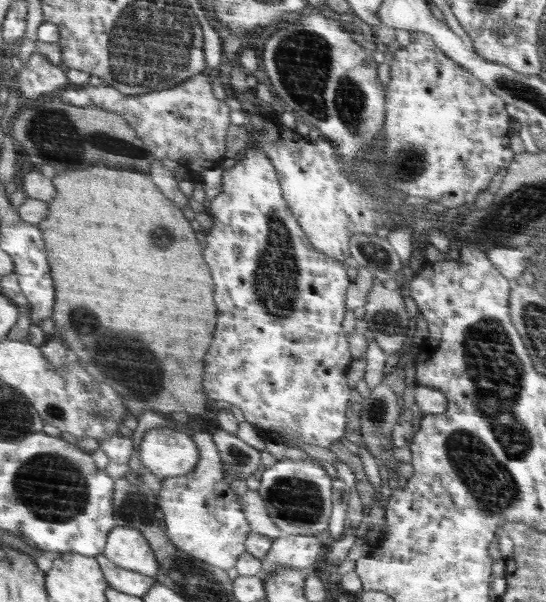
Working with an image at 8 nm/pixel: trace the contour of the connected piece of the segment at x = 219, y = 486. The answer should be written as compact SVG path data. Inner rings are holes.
M197 430L193 441L201 451L201 460L188 475L162 478L159 496L155 499L156 508L164 512L165 530L170 540L178 544L184 552L192 554L214 567L227 571L236 566L238 559L245 554L245 544L251 530L243 508L222 480L220 454L212 436L207 431Z

